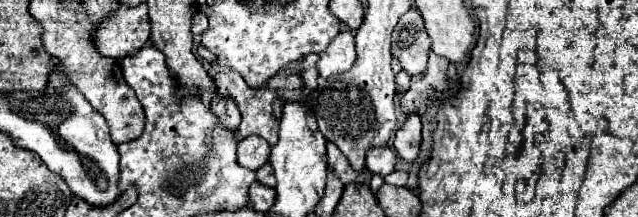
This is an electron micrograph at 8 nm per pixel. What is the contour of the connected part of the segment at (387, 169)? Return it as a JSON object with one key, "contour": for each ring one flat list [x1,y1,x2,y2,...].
{"contour":[[389,146,371,148,367,152,367,158,365,158,367,170,371,170,373,174,379,174,383,178,395,170,395,162,397,162,397,156]]}

